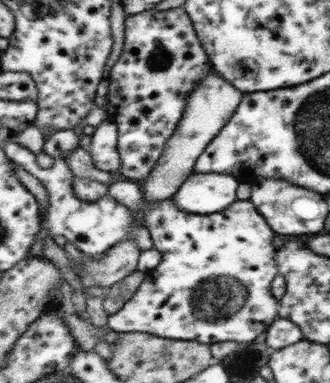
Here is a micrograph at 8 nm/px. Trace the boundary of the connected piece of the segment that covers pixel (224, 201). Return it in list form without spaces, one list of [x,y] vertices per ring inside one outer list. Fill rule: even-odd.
[[[194,172],[186,178],[171,199],[181,211],[190,214],[217,213],[238,200],[235,191],[239,183],[233,175]]]

